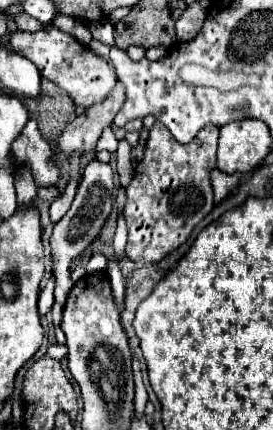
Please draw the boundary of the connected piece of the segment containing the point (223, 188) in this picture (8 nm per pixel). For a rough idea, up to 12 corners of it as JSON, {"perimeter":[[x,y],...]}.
{"perimeter":[[211,171],[215,203],[225,199],[237,185],[233,175]]}

